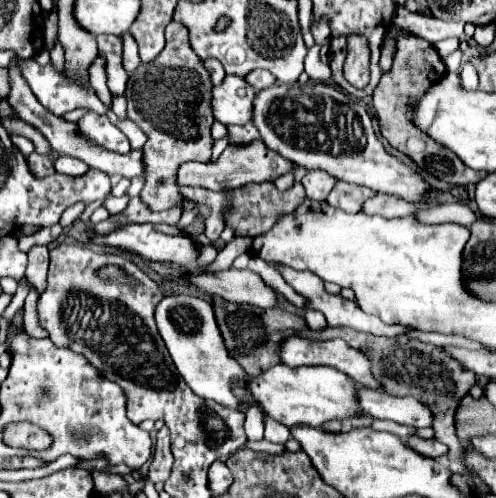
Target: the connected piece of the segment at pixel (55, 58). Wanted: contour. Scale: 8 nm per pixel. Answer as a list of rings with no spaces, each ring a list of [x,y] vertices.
[[[56,38],[56,42],[54,42],[54,46],[50,48],[50,58],[52,58],[54,68],[58,68],[58,70],[62,70],[62,68],[64,68],[64,48],[60,46],[58,38]]]

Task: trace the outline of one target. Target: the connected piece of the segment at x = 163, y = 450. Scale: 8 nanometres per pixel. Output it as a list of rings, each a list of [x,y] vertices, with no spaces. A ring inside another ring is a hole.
[[[164,426],[162,430],[158,430],[156,434],[156,446],[154,446],[154,454],[152,454],[152,462],[150,462],[150,470],[148,470],[148,478],[152,482],[164,482],[170,476],[170,468],[172,468],[172,452],[170,452],[170,432]]]

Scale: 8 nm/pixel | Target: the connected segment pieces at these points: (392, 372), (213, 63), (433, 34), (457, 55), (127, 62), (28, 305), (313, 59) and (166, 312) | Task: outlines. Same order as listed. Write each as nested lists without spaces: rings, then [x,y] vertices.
[[[324,328],[318,332],[318,340],[324,338],[342,338],[348,346],[364,352],[368,360],[372,362],[372,374],[374,378],[382,384],[382,388],[388,394],[394,396],[414,396],[422,404],[426,404],[432,410],[434,422],[432,428],[436,432],[436,440],[444,442],[448,446],[448,456],[450,456],[450,470],[458,474],[468,474],[464,462],[460,460],[460,442],[456,438],[456,428],[454,428],[454,416],[456,410],[462,402],[462,398],[470,392],[470,388],[476,384],[476,374],[470,372],[468,368],[460,366],[458,360],[454,360],[444,348],[420,342],[418,338],[410,338],[406,334],[386,338],[386,336],[374,336],[374,334],[364,334],[356,332],[352,328]]]
[[[208,58],[208,60],[204,60],[204,66],[206,66],[206,70],[210,72],[210,80],[212,80],[212,84],[216,86],[216,84],[224,78],[224,68],[222,68],[222,64],[220,64],[218,60]]]
[[[400,6],[394,16],[394,24],[408,28],[412,34],[428,40],[430,44],[436,44],[440,40],[450,37],[460,38],[464,34],[465,23],[462,21],[438,20],[434,16],[422,16],[416,12],[406,10]]]
[[[457,49],[446,58],[444,58],[443,62],[448,72],[460,72],[462,54],[462,51],[460,49]]]
[[[126,32],[122,38],[124,44],[124,54],[122,54],[122,64],[126,68],[126,72],[132,72],[140,66],[140,56],[138,56],[138,44],[134,40],[134,36],[130,32]]]
[[[32,288],[30,294],[26,296],[26,302],[24,302],[24,332],[34,338],[46,338],[48,332],[38,324],[36,304],[38,304],[38,292]]]
[[[312,46],[308,50],[308,56],[304,61],[304,70],[313,80],[327,81],[331,79],[332,72],[329,65],[320,60],[320,46]]]
[[[168,296],[162,298],[160,304],[154,310],[154,318],[158,324],[158,332],[180,372],[180,376],[186,380],[186,384],[192,388],[194,394],[214,400],[218,404],[224,404],[228,408],[240,408],[238,400],[230,392],[230,380],[232,376],[238,376],[242,382],[246,382],[246,374],[236,364],[236,360],[228,354],[224,346],[224,338],[218,330],[212,302],[196,298],[196,296]]]

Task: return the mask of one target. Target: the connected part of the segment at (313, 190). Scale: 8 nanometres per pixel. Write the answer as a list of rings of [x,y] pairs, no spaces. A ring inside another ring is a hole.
[[[310,170],[302,178],[302,184],[306,188],[306,196],[308,198],[312,198],[312,200],[326,200],[330,190],[336,184],[336,178],[328,176],[326,172],[320,172],[320,170]]]

